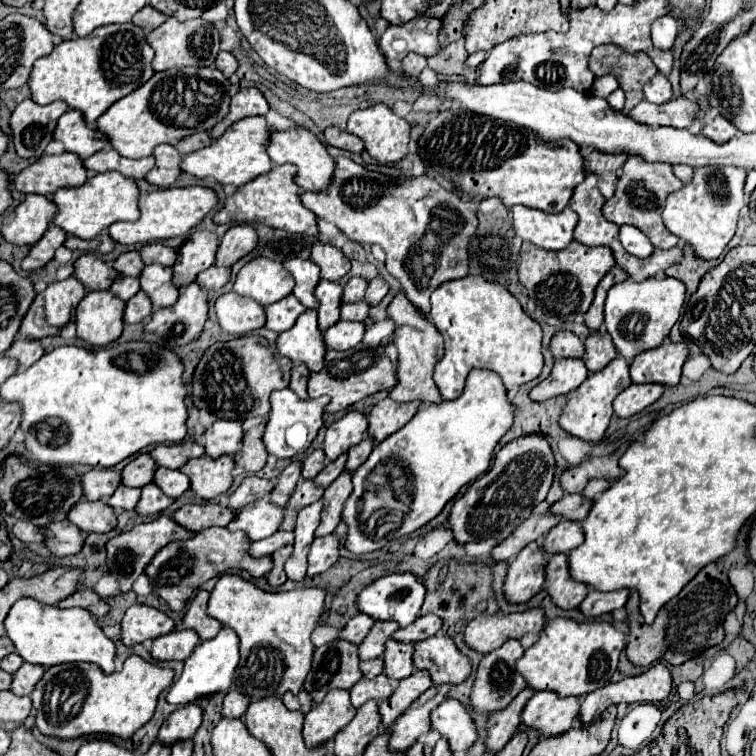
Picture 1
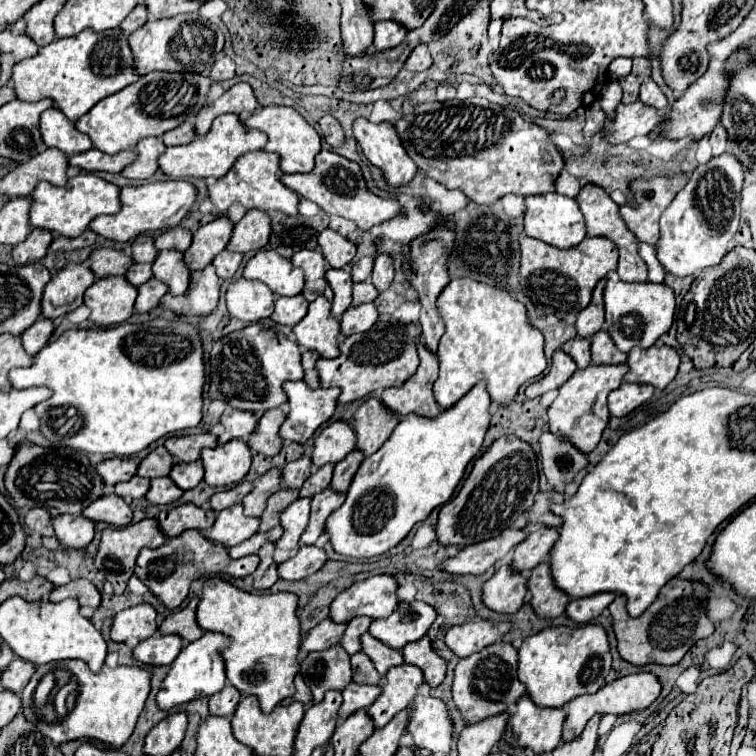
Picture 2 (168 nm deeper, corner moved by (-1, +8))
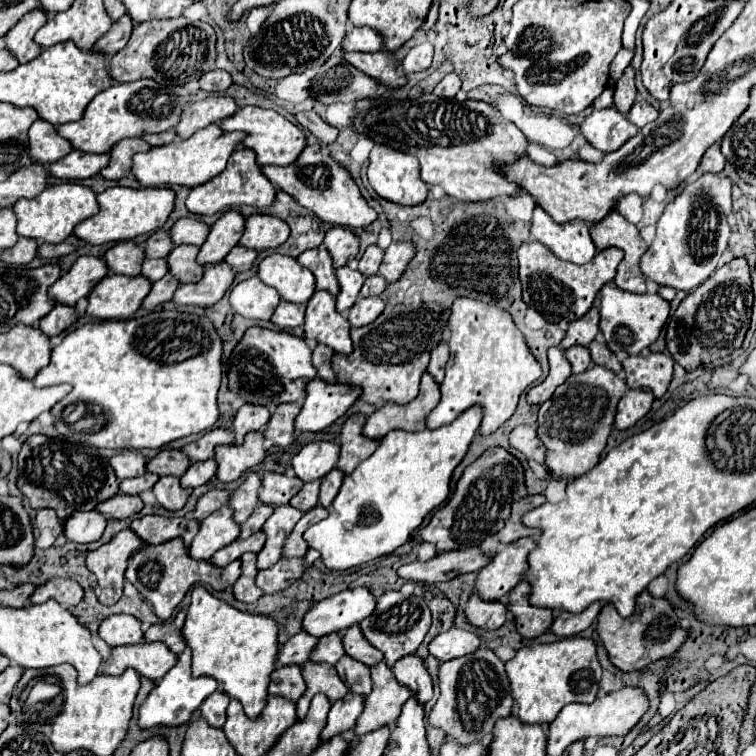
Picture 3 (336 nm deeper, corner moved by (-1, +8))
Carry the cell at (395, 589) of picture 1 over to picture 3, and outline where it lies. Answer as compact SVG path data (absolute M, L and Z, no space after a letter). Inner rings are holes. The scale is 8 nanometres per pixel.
M357 586L317 602L303 618L305 632L321 638L331 632L345 630L359 624L373 614L377 600L371 590Z

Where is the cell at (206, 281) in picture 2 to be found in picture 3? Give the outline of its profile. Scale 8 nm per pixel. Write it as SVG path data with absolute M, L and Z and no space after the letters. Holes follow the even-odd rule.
M217 262L217 264L205 264L205 274L197 284L185 284L175 290L173 302L177 306L193 304L193 306L213 306L217 304L227 288L233 282L233 272L227 262Z

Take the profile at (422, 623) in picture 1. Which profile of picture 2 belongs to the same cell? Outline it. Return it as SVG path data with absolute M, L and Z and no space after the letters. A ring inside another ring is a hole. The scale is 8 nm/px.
M399 602L389 618L377 618L369 626L369 634L393 650L423 638L435 622L435 610L425 602Z

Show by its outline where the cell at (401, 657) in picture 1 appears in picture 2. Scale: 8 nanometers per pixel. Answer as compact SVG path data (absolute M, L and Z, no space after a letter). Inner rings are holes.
M367 632L361 636L361 652L371 658L373 666L377 668L377 672L379 672L381 676L385 676L385 672L387 672L391 666L403 664L401 652L391 650L391 648L385 646L383 642L371 638L371 634L367 634Z

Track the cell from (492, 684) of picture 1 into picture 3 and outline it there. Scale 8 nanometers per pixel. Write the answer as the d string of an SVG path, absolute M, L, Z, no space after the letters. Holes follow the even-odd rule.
M479 648L457 660L443 662L439 666L439 688L441 696L429 714L429 722L447 732L447 738L455 738L461 744L477 742L491 736L493 724L499 718L511 714L513 696L505 662L489 648Z

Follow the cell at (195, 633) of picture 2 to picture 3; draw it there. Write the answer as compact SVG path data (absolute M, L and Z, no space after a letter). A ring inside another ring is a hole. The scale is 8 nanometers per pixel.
M179 612L177 618L165 620L165 622L157 622L151 624L145 632L145 642L165 642L175 654L181 654L187 648L187 642L183 638L183 618L185 612Z

